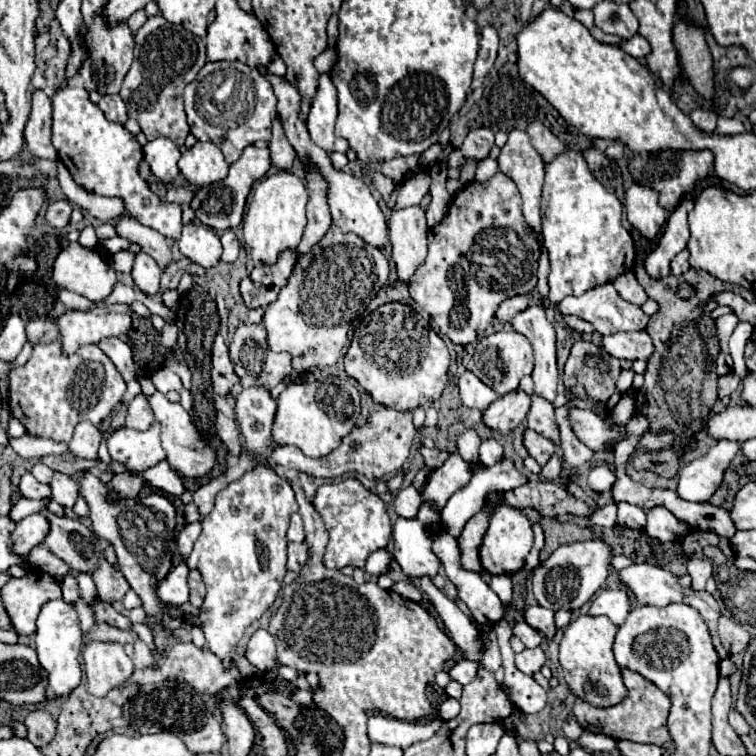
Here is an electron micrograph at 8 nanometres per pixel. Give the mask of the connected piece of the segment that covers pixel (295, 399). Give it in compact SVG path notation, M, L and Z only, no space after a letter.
M327 377L309 385L289 385L277 397L277 415L273 423L273 441L279 445L295 445L307 457L323 457L339 447L341 439L355 427L361 413L359 391L339 377Z

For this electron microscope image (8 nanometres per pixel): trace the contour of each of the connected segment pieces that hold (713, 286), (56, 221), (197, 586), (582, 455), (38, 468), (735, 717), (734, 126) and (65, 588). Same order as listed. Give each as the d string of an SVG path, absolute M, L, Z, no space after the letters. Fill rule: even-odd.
M635 267L637 281L643 285L645 293L659 303L659 311L649 319L647 333L653 339L655 351L647 361L647 373L645 383L637 391L637 411L647 415L651 421L651 427L671 427L671 431L679 431L679 441L675 445L685 445L691 437L699 433L699 427L711 407L717 401L717 373L713 363L709 361L709 349L713 349L715 339L715 319L707 317L707 313L701 309L699 299L711 299L717 291L723 291L725 283L715 279L711 273L703 269L689 269L681 277L669 275L661 279L653 279L645 267ZM689 281L697 285L699 295L695 299L679 299L677 287L679 283ZM689 305L691 305L691 323L689 319ZM685 313L685 317L679 317ZM683 369L683 373L681 373Z
M51 201L45 209L45 221L49 227L57 227L63 229L69 225L69 215L71 215L73 207L67 201Z
M199 571L189 573L189 589L191 589L191 597L189 597L191 605L201 607L203 597L205 597L205 583L203 583L203 577Z
M565 403L563 407L555 409L555 417L561 429L561 451L563 451L563 475L571 475L579 465L583 465L585 461L591 459L593 451L579 441L579 437L573 433L571 423L569 423L569 413L571 413L571 403Z
M37 461L37 463L33 465L31 473L33 473L33 475L35 475L35 479L37 479L37 481L41 481L41 483L49 483L49 481L51 481L51 477L53 477L53 471L51 471L45 463L41 463L41 461Z
M731 709L731 713L729 713L729 723L731 723L731 727L735 729L735 733L737 735L745 735L751 727L747 725L747 721L743 719L743 715L737 711L737 709Z
M721 117L719 119L719 127L713 131L713 133L721 133L721 135L735 135L735 133L745 133L747 127L737 121L737 119L727 119L727 117Z
M69 573L69 575L65 575L61 581L59 581L59 585L61 585L61 591L63 591L63 599L67 601L67 603L75 603L77 599L79 599L79 585L77 585L77 579Z

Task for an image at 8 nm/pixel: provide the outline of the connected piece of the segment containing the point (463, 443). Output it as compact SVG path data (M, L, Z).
M473 427L465 429L457 437L457 453L463 457L465 463L469 463L473 471L485 469L485 465L479 461L479 445L481 445L481 437Z

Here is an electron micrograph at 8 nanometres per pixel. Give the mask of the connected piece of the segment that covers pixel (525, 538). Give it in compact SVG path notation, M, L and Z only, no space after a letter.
M491 491L485 499L489 505L493 505L491 517L489 517L489 527L487 533L483 537L483 545L481 545L481 565L489 575L511 575L517 573L519 569L523 569L525 565L525 557L533 547L533 529L529 519L515 507L507 505L503 501L503 493L499 491Z

